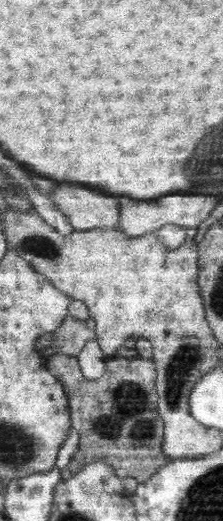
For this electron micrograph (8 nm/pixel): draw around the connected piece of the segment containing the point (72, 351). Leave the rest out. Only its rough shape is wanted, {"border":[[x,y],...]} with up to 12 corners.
{"border":[[67,316],[51,333],[57,348],[43,356],[79,355],[97,334],[84,321]]}

